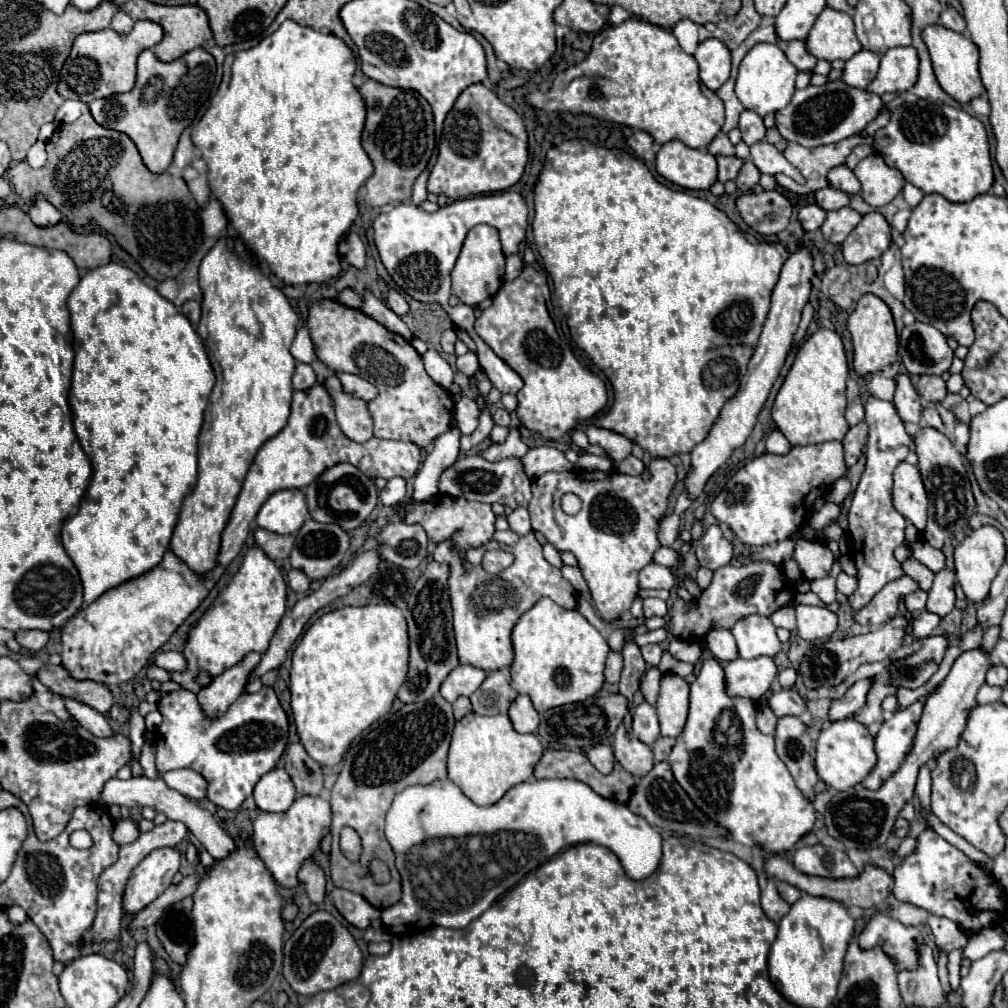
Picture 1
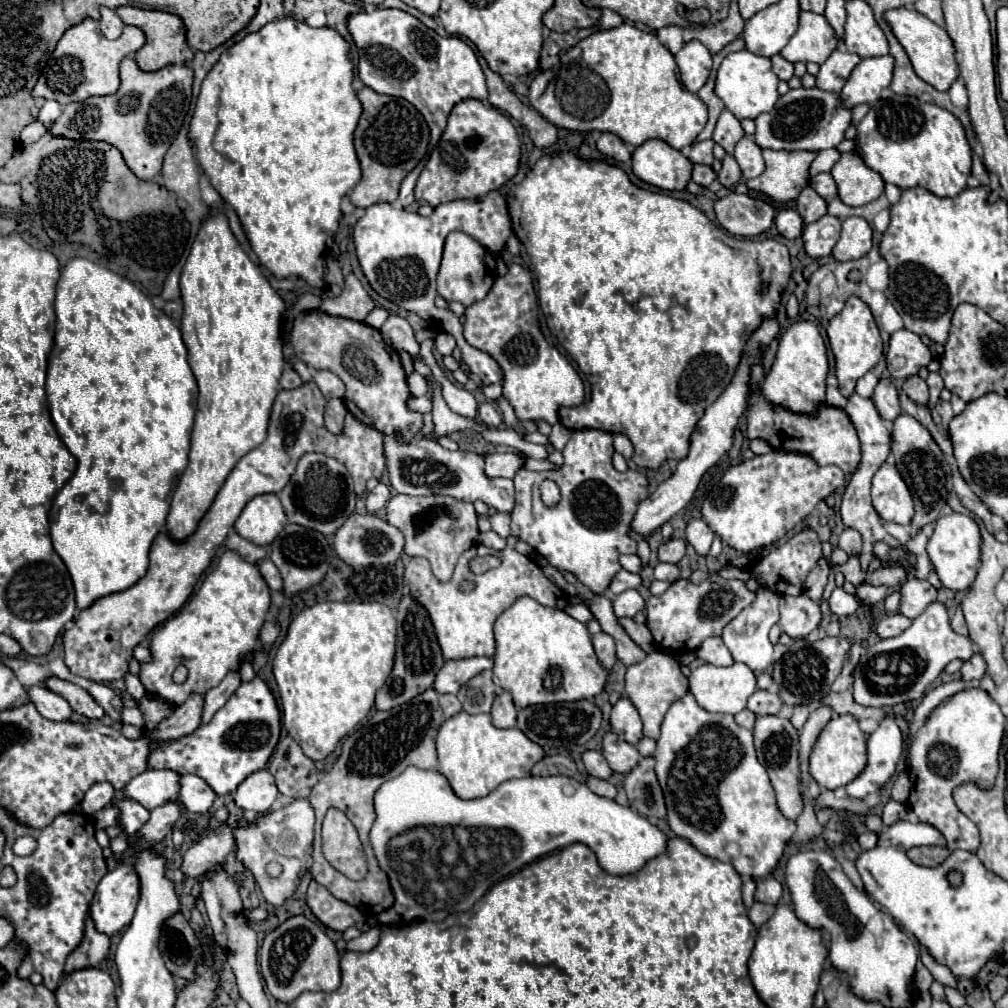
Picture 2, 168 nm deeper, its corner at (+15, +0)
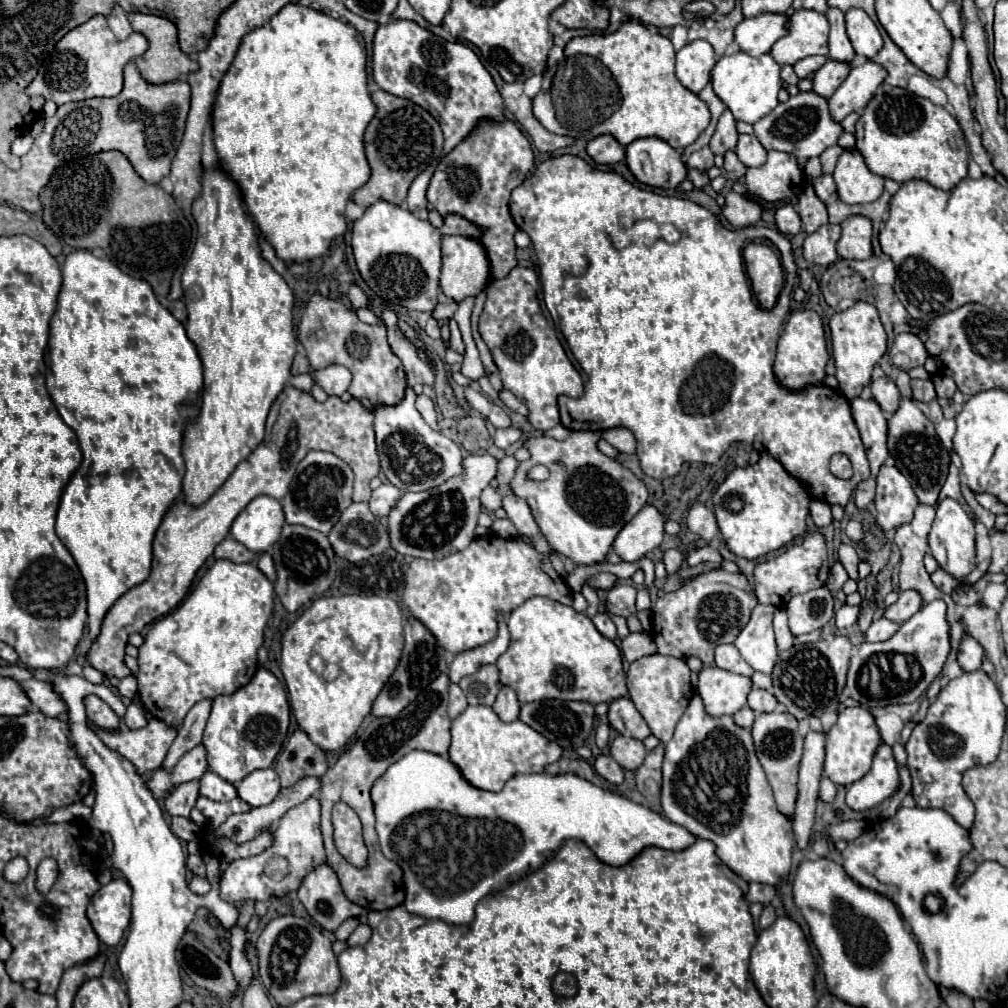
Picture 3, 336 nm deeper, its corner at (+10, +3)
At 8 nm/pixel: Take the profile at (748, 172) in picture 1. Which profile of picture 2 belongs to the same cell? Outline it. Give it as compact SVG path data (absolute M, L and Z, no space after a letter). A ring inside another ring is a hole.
M726 155L726 157L722 159L722 169L720 169L720 173L718 173L718 181L720 181L724 187L732 189L740 179L742 179L742 171L740 171L736 159L734 159L732 155Z

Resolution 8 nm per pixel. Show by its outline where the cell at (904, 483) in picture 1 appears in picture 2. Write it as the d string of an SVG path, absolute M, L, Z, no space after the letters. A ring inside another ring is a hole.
M884 463L872 479L871 498L874 509L884 521L910 525L914 507L912 497L894 465Z

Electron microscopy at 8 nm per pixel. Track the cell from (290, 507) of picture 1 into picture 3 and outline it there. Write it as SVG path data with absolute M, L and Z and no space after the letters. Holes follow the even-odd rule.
M257 496L235 518L231 536L255 554L261 554L267 552L279 538L283 524L285 514L281 510L281 502L271 496Z

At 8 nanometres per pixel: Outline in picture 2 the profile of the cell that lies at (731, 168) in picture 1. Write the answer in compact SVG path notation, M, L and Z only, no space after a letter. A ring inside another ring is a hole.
M694 165L692 169L692 181L702 185L702 187L708 187L712 181L716 179L716 173L712 171L712 167L706 167L706 165Z

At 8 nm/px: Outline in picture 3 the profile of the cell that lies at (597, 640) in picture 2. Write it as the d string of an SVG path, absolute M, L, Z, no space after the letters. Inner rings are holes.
M599 612L599 614L593 618L593 624L595 624L595 628L597 628L605 638L609 638L609 640L617 640L615 624L613 624L603 612Z

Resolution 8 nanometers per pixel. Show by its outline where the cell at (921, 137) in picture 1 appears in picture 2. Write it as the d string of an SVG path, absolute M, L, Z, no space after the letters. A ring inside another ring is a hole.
M894 95L890 99L878 99L870 107L868 115L858 123L856 153L864 159L864 163L872 171L880 173L880 177L886 183L892 183L900 189L924 187L938 197L956 197L962 189L966 189L966 179L972 167L972 151L966 141L962 123L950 111L932 103L922 103L920 99L908 97L908 95Z

